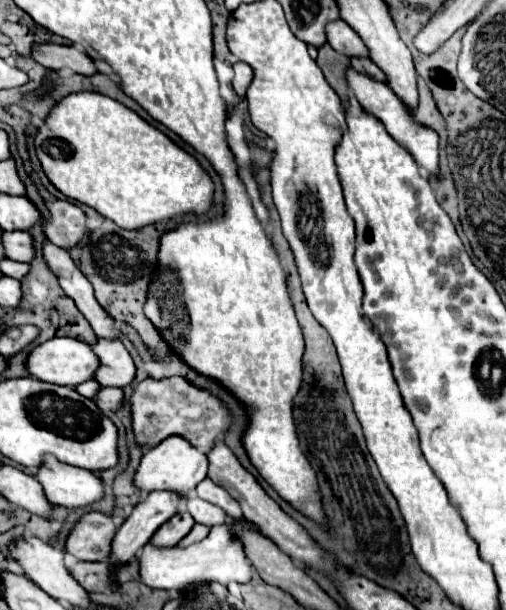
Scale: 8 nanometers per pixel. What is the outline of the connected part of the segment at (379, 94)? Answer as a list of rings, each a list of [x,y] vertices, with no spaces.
[[[348,69],[346,79],[348,79],[348,85],[354,89],[354,95],[356,95],[358,103],[362,105],[362,109],[366,109],[368,113],[374,113],[384,123],[384,127],[392,135],[392,139],[396,143],[404,145],[410,151],[410,155],[414,157],[414,161],[418,163],[418,167],[428,177],[438,177],[440,175],[438,133],[434,129],[430,129],[428,125],[422,125],[420,121],[416,121],[416,117],[412,115],[412,109],[408,105],[404,105],[404,101],[400,101],[400,97],[396,97],[396,93],[392,93],[392,89],[386,83],[378,83],[372,77],[366,77],[366,75],[356,73],[352,69]]]

